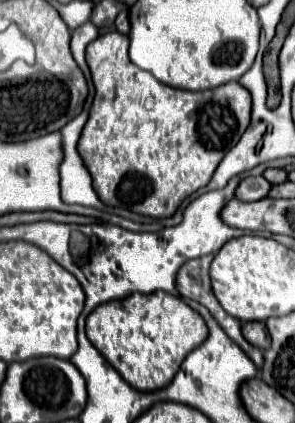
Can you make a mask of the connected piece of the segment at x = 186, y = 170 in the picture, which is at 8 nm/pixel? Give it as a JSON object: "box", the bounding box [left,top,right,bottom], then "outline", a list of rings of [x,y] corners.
{"box":[79,31,251,217],"outline":[[[117,31],[105,33],[105,35],[97,37],[87,47],[87,65],[91,69],[91,77],[93,77],[93,83],[95,83],[95,101],[93,101],[93,107],[91,107],[89,121],[83,127],[83,133],[81,133],[81,139],[79,139],[79,153],[83,157],[89,173],[93,175],[93,187],[95,187],[95,191],[97,191],[97,195],[101,197],[101,201],[105,205],[125,207],[129,211],[135,211],[135,213],[141,213],[141,215],[149,215],[149,217],[171,217],[177,211],[177,207],[181,205],[181,201],[185,197],[189,197],[191,193],[195,193],[197,189],[205,187],[209,183],[213,171],[217,169],[217,165],[221,163],[221,159],[225,157],[225,153],[241,139],[241,135],[249,127],[249,121],[251,121],[251,93],[243,85],[239,85],[237,81],[233,81],[229,85],[221,85],[221,87],[211,89],[211,91],[201,91],[201,93],[173,89],[173,87],[157,81],[151,73],[147,73],[143,69],[137,69],[137,65],[131,63],[129,55],[127,55],[127,49],[129,49],[129,37],[121,35]]]}

